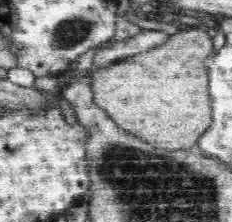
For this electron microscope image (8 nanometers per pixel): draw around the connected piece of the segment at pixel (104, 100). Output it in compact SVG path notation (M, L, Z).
M188 27L170 35L154 48L98 68L93 76L94 104L108 113L120 128L154 144L179 151L195 149L198 138L210 128L213 108L209 96L209 69L194 64L213 52L212 37L205 27Z

